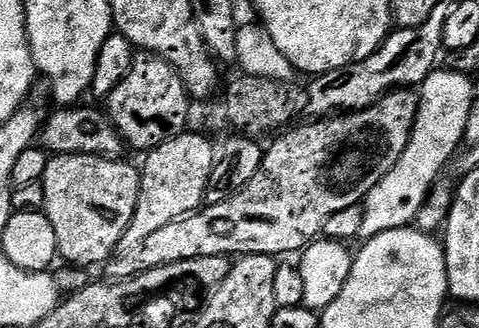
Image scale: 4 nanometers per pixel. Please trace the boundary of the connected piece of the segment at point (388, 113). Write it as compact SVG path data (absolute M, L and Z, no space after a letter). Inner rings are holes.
M395 89L366 109L309 119L306 120L306 125L294 124L286 128L280 135L272 138L273 146L262 152L259 171L255 171L255 179L251 179L251 183L247 183L243 191L234 193L226 201L205 205L196 213L180 217L175 223L167 223L167 227L154 231L137 246L118 252L104 266L104 276L109 281L125 281L160 265L170 265L196 257L233 259L247 253L268 257L277 257L281 253L300 254L324 234L325 224L327 219L331 219L331 215L336 215L338 211L347 211L347 207L361 205L370 191L389 174L391 167L395 167L411 139L411 131L417 121L418 100L418 94L413 89Z

